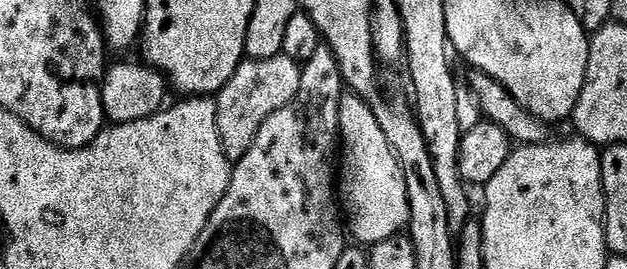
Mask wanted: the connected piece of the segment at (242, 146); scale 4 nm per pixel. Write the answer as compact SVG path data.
M281 55L263 60L243 59L242 65L228 78L228 82L216 94L216 126L220 130L220 146L224 146L224 154L232 162L237 162L252 150L252 142L256 142L256 134L260 134L260 126L276 114L292 98L296 98L296 90L300 90L300 74L302 65L292 58Z

